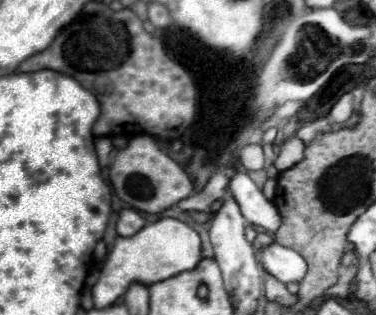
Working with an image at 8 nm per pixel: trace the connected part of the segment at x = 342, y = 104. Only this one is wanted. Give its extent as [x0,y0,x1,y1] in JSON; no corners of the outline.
[327,92,353,124]

